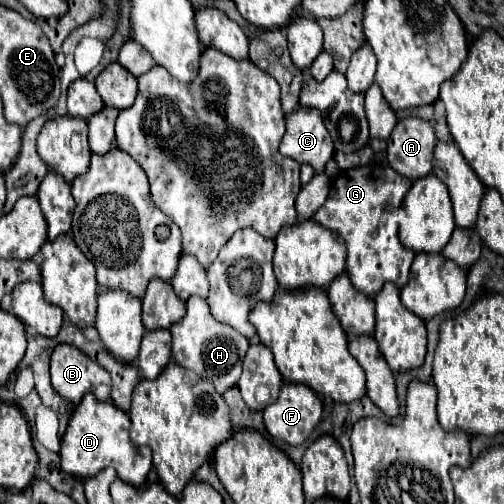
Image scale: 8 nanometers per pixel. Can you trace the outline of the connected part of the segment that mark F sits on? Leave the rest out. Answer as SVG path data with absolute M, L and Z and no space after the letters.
M286 382L274 404L264 408L266 430L292 446L302 444L322 416L320 396L304 386Z

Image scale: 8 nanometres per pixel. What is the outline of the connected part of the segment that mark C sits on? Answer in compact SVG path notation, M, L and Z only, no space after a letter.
M298 106L294 112L286 114L286 134L280 144L280 154L288 156L300 164L310 164L316 172L324 172L326 162L334 158L334 144L322 122L322 116L316 108Z

